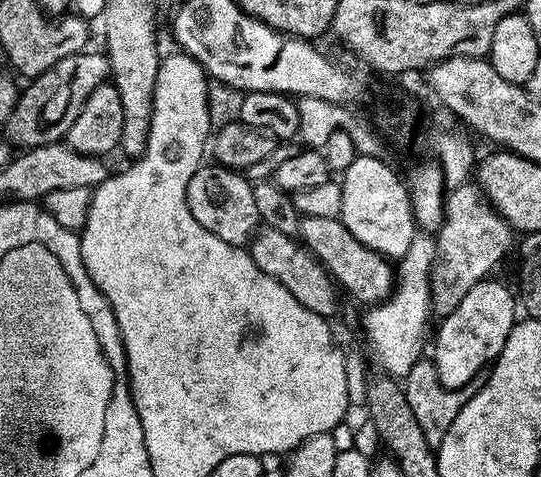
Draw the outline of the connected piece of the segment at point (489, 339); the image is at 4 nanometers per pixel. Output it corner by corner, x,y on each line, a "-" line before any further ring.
485,280
474,284
474,288
470,288
470,292
466,292
466,296
462,296
462,304
458,304
458,308
454,308
454,312
450,312
445,318
439,319
440,327
436,330
436,343
432,346
430,357
432,363
436,365
438,380
446,388
463,390
471,387
471,382
476,377
478,377
477,379
481,377
485,367
496,361
496,357
499,356
506,344
506,336
510,336
513,326
518,321
518,315
516,315
516,310
518,314
517,295
513,291
511,294
502,283
492,281

